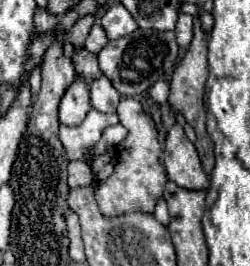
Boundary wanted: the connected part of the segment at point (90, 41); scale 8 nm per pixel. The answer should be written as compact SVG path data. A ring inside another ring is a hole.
M96 21L94 23L94 27L92 27L92 31L90 31L90 35L88 35L88 39L86 39L86 49L88 51L98 55L106 45L108 45L108 37L106 37L106 31L104 31L104 27Z

